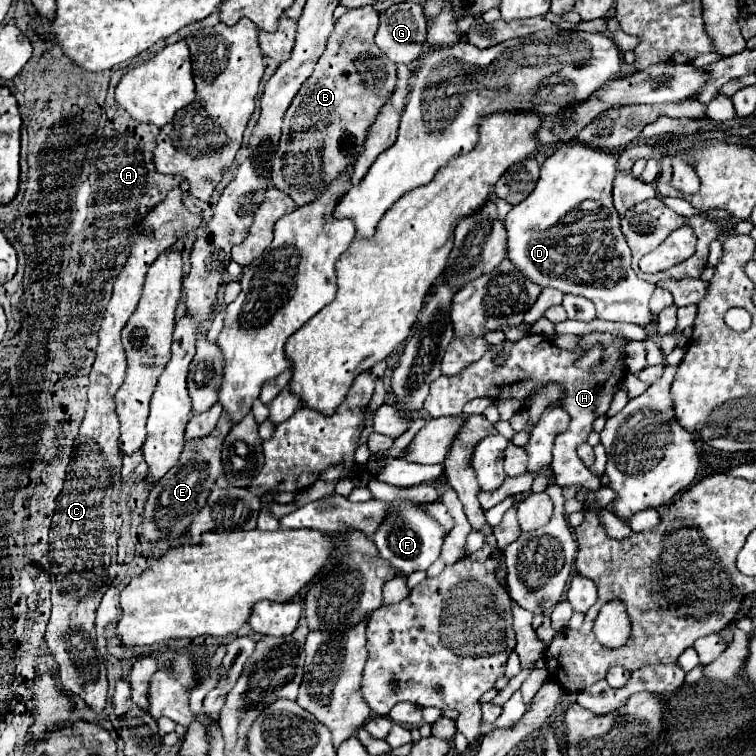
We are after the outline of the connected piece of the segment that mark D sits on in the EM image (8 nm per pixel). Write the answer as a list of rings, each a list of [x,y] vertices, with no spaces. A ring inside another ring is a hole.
[[[584,143],[564,145],[556,149],[540,167],[536,189],[516,205],[504,219],[508,231],[508,257],[540,287],[556,287],[562,293],[584,295],[594,301],[598,319],[632,323],[648,327],[654,321],[650,311],[650,295],[656,285],[638,279],[630,267],[630,247],[620,231],[620,217],[612,205],[612,181],[616,177],[616,155]]]

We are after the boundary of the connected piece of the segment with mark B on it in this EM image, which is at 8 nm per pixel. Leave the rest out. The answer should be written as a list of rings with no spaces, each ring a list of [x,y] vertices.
[[[372,7],[352,9],[346,11],[340,19],[336,19],[334,31],[330,33],[326,43],[326,51],[316,63],[312,77],[304,81],[304,85],[300,87],[298,95],[294,97],[292,105],[284,115],[282,135],[276,155],[272,157],[270,177],[274,187],[288,193],[296,205],[304,205],[316,199],[320,191],[324,191],[332,183],[332,179],[338,173],[342,173],[362,153],[366,141],[364,133],[374,123],[382,105],[390,99],[394,91],[396,65],[390,59],[376,59],[380,57],[380,49],[374,43],[376,31],[378,31],[378,13]]]

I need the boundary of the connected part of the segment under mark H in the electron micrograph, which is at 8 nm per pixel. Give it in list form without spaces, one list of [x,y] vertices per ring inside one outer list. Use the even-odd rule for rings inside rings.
[[[586,333],[580,337],[580,347],[578,351],[566,351],[558,349],[554,343],[550,343],[542,335],[527,334],[520,341],[504,341],[500,347],[488,347],[482,359],[470,363],[466,369],[462,369],[458,375],[442,375],[438,377],[432,387],[430,395],[424,403],[424,409],[430,417],[448,417],[448,415],[462,415],[462,409],[468,401],[478,399],[478,397],[494,397],[494,399],[518,399],[522,407],[528,405],[528,399],[544,389],[550,383],[560,385],[562,397],[550,407],[562,407],[570,415],[570,425],[564,433],[560,433],[554,441],[554,473],[556,473],[556,483],[560,487],[568,485],[582,485],[584,489],[600,489],[600,479],[594,477],[584,463],[580,461],[576,449],[582,445],[590,431],[592,431],[592,421],[606,415],[614,393],[620,389],[616,387],[624,377],[626,377],[626,365],[624,365],[624,347],[628,345],[628,339],[622,335],[610,335],[610,333]],[[594,345],[600,345],[604,355],[600,363],[592,369],[578,369],[574,363],[586,355]],[[496,351],[506,351],[508,361],[506,365],[498,367],[492,363],[492,357]]]

